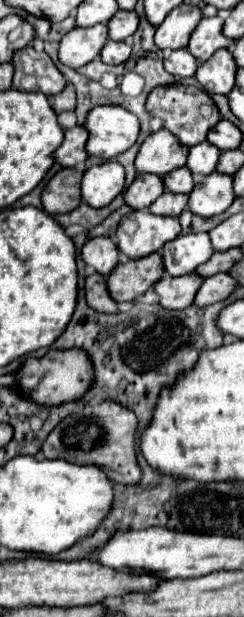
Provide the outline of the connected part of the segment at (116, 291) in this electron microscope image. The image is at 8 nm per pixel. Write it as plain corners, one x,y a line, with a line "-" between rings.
162,254
118,264
108,276
108,290
116,302
134,302
164,276

